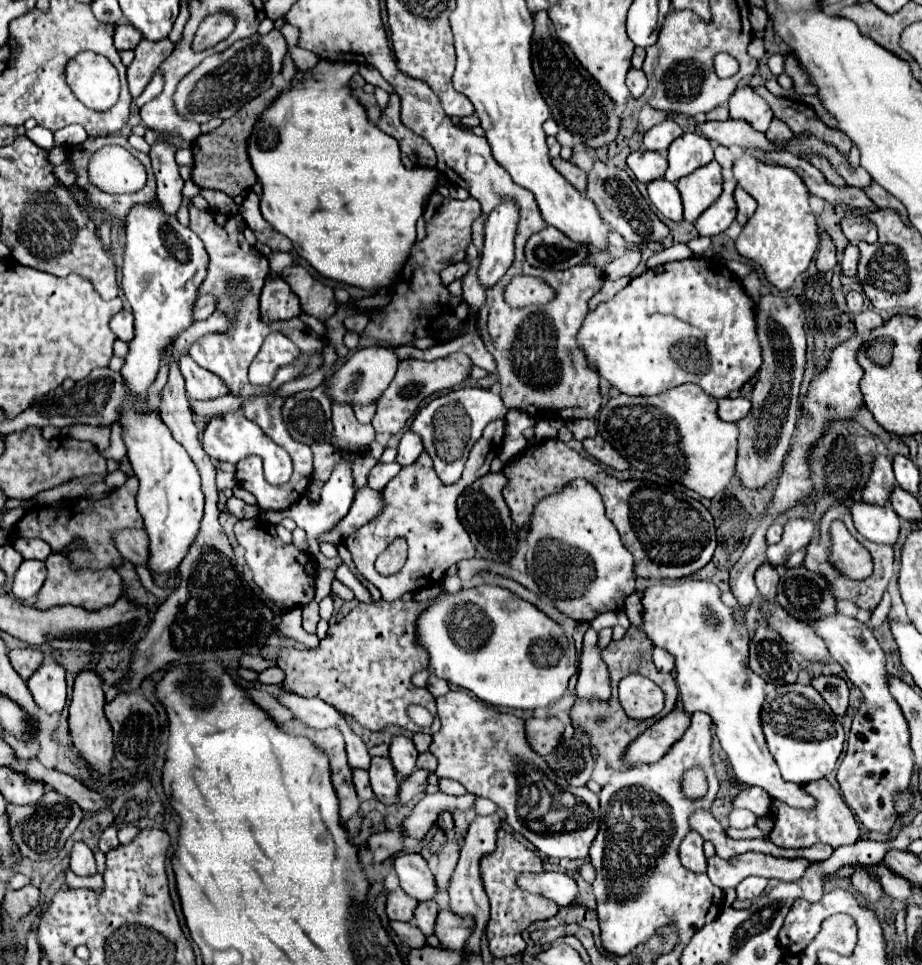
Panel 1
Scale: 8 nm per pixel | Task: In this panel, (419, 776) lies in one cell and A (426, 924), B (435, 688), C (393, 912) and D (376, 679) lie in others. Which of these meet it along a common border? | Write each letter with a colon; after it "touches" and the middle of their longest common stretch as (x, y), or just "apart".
A: apart
B: apart
C: apart
D: apart

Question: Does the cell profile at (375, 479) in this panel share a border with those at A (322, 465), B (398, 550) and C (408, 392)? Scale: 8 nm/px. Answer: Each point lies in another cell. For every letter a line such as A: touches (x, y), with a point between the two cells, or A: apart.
A: apart
B: apart
C: apart

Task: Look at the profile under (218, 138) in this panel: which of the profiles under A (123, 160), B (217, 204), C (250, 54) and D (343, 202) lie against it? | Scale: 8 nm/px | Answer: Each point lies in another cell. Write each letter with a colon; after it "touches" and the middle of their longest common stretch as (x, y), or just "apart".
A: apart
B: touches (219, 190)
C: touches (247, 102)
D: touches (251, 132)

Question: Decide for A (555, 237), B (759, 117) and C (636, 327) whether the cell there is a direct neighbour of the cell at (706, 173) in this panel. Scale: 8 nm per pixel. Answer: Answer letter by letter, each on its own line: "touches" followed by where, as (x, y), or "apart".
A: apart
B: apart
C: apart

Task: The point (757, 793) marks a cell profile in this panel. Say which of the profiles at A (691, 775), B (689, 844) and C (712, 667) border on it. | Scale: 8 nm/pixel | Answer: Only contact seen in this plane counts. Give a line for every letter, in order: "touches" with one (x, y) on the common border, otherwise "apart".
A: apart
B: apart
C: touches (764, 790)

